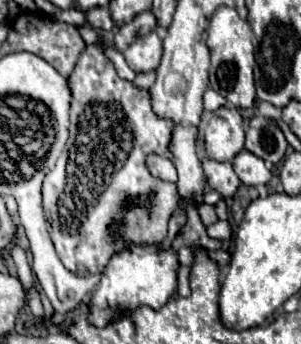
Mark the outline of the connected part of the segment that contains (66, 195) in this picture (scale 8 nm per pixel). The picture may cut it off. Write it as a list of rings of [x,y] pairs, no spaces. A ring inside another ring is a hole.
[[[91,43],[81,51],[75,69],[67,81],[73,95],[69,141],[55,169],[49,171],[43,181],[43,211],[49,221],[49,235],[55,243],[55,251],[61,263],[75,275],[95,275],[103,271],[105,263],[119,247],[109,237],[109,225],[115,221],[123,225],[125,243],[161,243],[163,247],[171,245],[167,237],[167,221],[179,209],[177,185],[153,177],[147,169],[145,159],[151,153],[173,159],[173,155],[169,153],[173,121],[161,119],[153,113],[149,91],[137,89],[137,85],[121,79],[99,43]],[[147,193],[153,193],[151,211],[145,211],[135,205],[125,207],[125,201],[129,197],[139,197]]]

